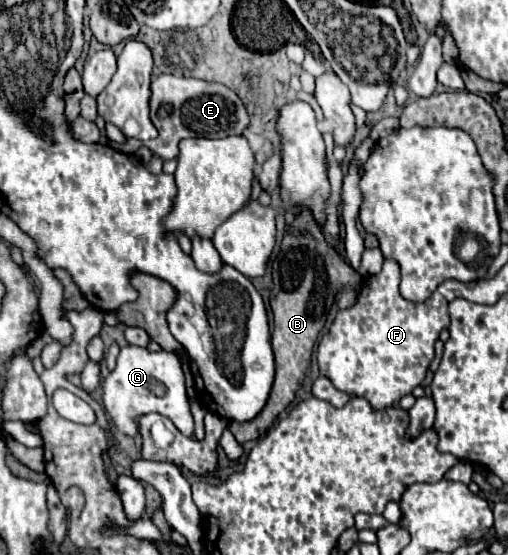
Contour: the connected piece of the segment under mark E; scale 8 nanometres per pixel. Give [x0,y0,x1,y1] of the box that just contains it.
[110,75,250,161]

